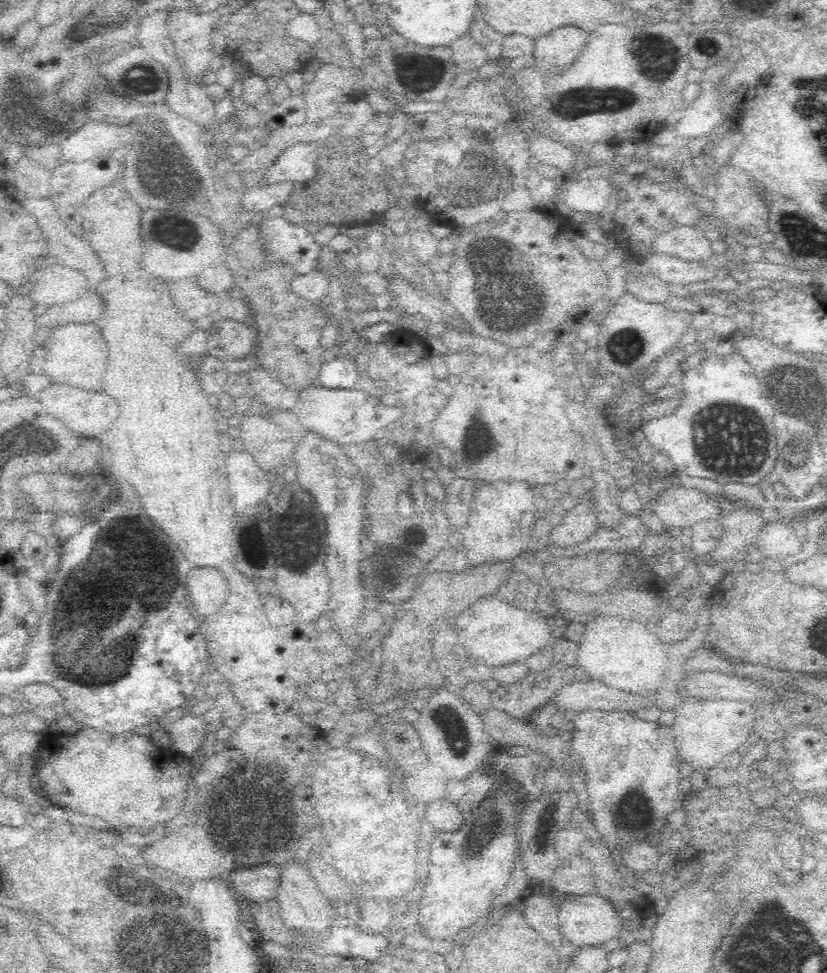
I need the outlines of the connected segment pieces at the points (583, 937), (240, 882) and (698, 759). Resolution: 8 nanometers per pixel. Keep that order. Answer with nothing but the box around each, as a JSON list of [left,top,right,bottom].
[[558,894,622,949],[228,864,280,906],[672,700,754,768]]

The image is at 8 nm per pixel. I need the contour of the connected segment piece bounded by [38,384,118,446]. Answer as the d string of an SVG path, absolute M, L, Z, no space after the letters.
M50 384L46 390L42 390L38 394L38 400L42 402L42 406L56 416L58 420L62 420L68 428L72 428L76 434L80 434L80 439L84 442L94 442L100 446L100 434L103 434L106 428L110 428L110 424L114 422L116 414L118 414L118 406L112 398L108 398L102 392L86 392L80 388L72 388L66 384Z

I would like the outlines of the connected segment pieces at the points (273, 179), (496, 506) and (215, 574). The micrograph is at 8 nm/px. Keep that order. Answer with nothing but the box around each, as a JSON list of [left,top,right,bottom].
[[260,142,316,186],[462,481,536,564],[186,568,227,620]]

